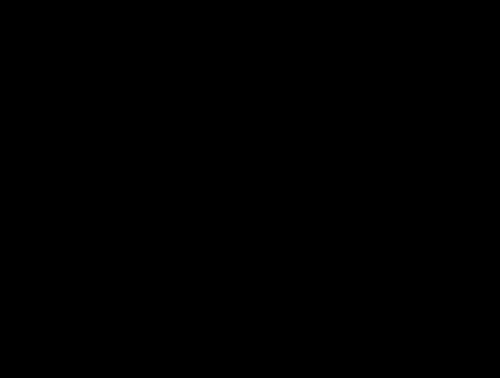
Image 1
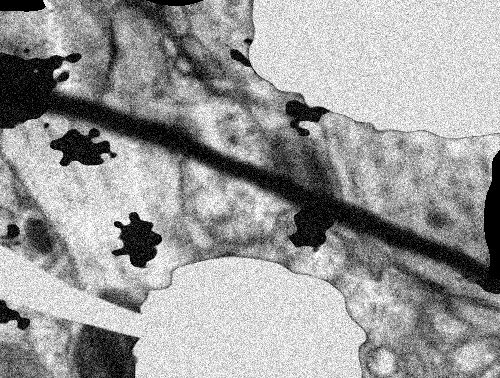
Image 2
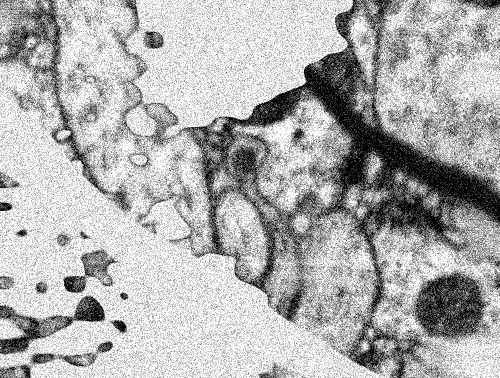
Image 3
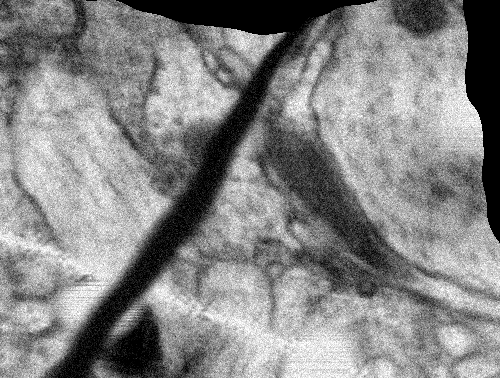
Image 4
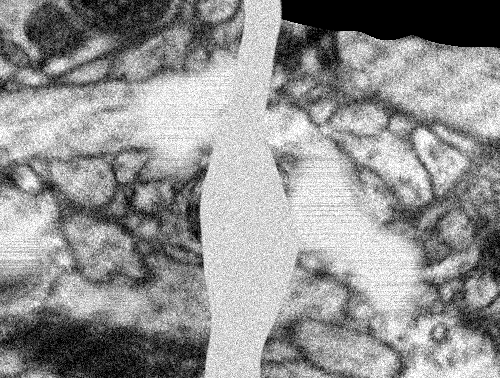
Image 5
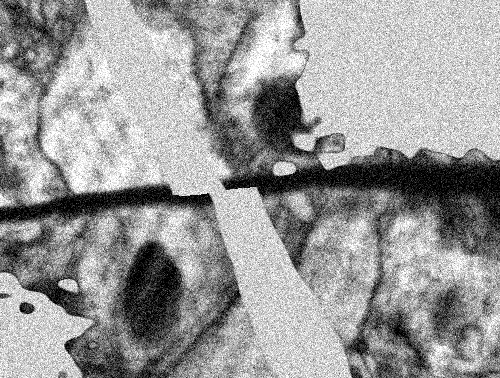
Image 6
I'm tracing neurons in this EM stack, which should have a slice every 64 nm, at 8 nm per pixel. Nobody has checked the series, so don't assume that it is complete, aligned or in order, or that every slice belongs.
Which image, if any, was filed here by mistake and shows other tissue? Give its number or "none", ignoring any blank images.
5

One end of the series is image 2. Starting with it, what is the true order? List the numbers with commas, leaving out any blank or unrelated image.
2, 4, 6, 3

